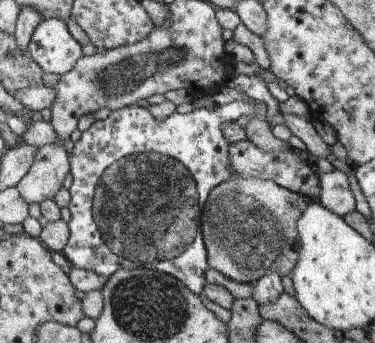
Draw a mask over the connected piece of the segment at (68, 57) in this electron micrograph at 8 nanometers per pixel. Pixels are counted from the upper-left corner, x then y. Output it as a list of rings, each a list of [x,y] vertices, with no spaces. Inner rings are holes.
[[[60,18],[42,19],[32,33],[29,52],[44,73],[66,74],[82,58],[81,44]]]

